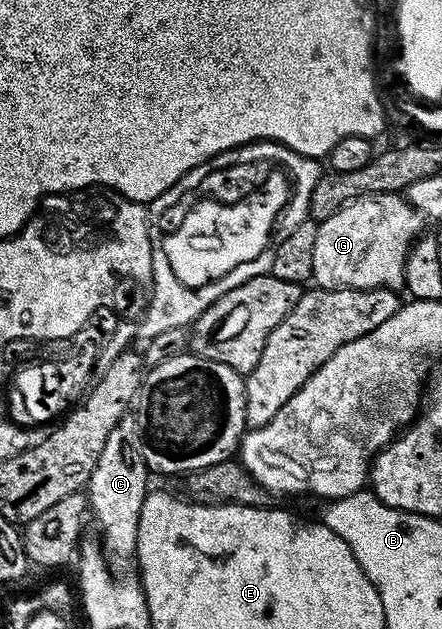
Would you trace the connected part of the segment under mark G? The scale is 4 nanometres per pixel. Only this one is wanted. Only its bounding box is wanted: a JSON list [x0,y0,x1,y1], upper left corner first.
[313,193,424,290]

